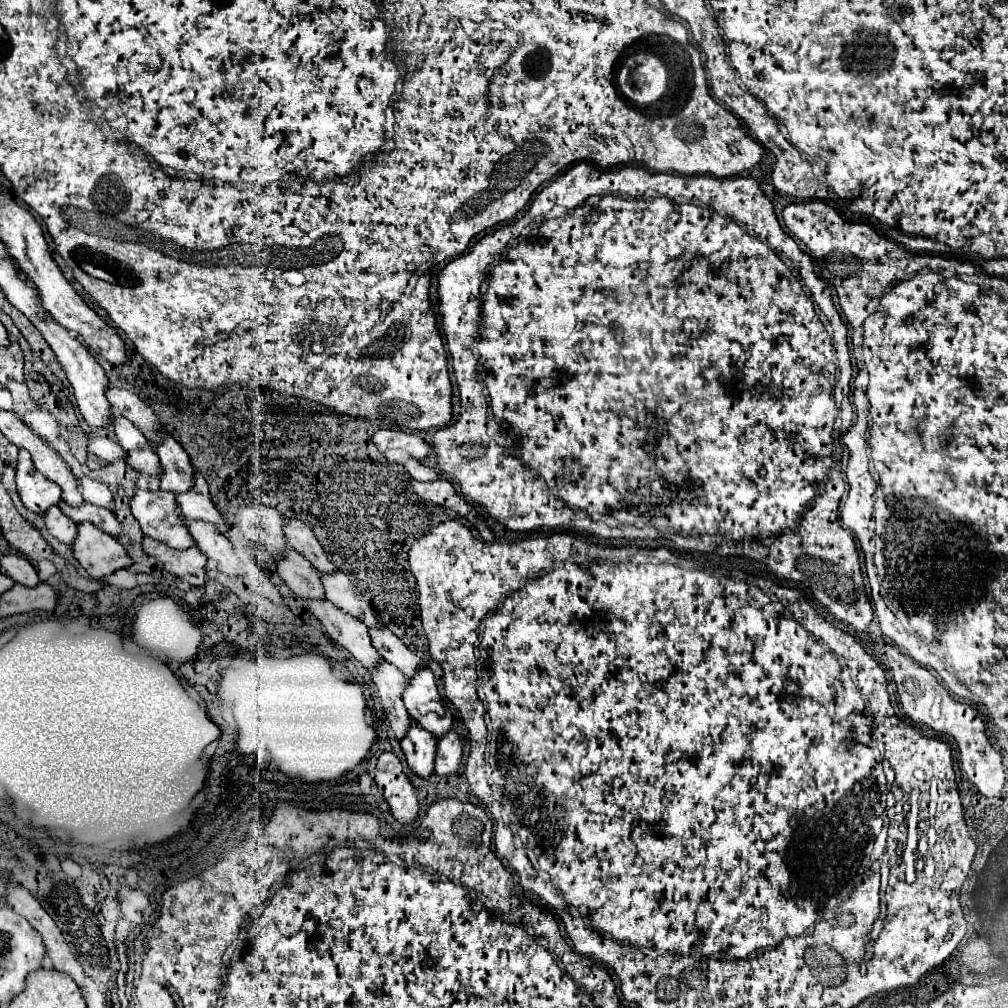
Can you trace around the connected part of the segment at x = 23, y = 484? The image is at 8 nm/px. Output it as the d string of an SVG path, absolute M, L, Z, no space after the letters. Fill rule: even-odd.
M23 449L19 451L17 463L17 493L23 505L37 515L43 515L49 507L61 501L61 487L37 473L31 463L31 455Z

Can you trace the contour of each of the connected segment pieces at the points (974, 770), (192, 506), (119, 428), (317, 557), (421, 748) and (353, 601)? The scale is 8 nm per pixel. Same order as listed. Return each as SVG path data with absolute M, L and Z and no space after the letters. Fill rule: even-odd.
M901 661L891 663L893 669L893 679L897 683L897 695L899 695L899 703L905 711L905 715L917 723L927 725L929 729L937 731L937 733L947 733L951 735L957 745L959 745L959 753L961 753L961 769L965 771L967 779L979 789L979 793L983 797L999 797L1001 789L1005 785L1005 771L1003 771L1003 759L1001 753L993 749L993 745L989 743L987 735L985 735L985 723L979 717L979 713L967 705L967 703L959 703L955 701L945 687L923 667L919 667L915 661L907 661L907 669L899 667Z
M195 471L195 475L193 475L193 487L191 487L191 491L179 493L177 495L177 503L179 503L179 511L181 511L183 517L209 521L209 523L217 525L217 529L223 535L227 535L227 527L223 523L223 517L219 515L219 511L211 503L207 481L203 479L203 475L199 471Z
M111 415L111 427L121 443L121 447L125 449L125 461L129 467L133 467L135 471L143 471L149 475L159 475L161 467L159 467L159 457L153 451L153 447L149 445L149 441L145 439L145 435L127 419Z
M285 517L287 523L283 525L283 533L287 535L287 543L299 551L305 559L309 559L309 563L321 571L321 573L331 573L337 571L335 565L327 559L323 547L319 545L319 541L315 539L311 527L307 527L303 521L293 519L293 517Z
M411 719L411 729L409 729L409 733L399 743L401 743L401 749L405 753L405 759L407 759L409 767L417 775L427 777L427 775L433 773L437 739L429 731L423 731L423 727L419 727Z
M345 573L335 575L321 575L321 583L325 589L325 597L345 613L361 619L367 627L381 627L377 617L373 615L373 609L363 601L363 595L359 589L349 581Z

